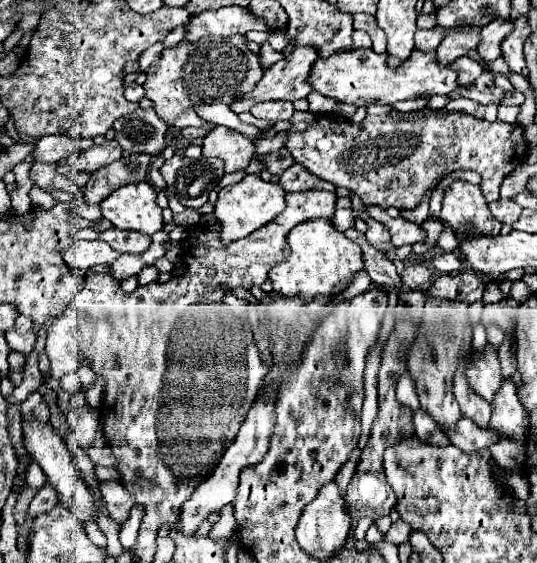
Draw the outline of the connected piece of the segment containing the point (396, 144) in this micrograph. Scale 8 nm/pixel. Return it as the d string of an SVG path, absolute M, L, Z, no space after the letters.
M425 107L401 119L393 115L367 115L361 123L351 123L349 119L339 119L331 113L319 115L311 111L295 111L293 119L289 121L291 127L287 129L285 149L293 155L295 163L301 163L305 169L321 175L321 179L329 179L329 183L335 187L351 189L363 199L367 207L395 207L399 211L413 211L447 173L457 169L471 169L481 173L481 191L487 201L493 201L499 197L501 181L521 163L511 141L511 125L489 123L459 111L447 113Z

